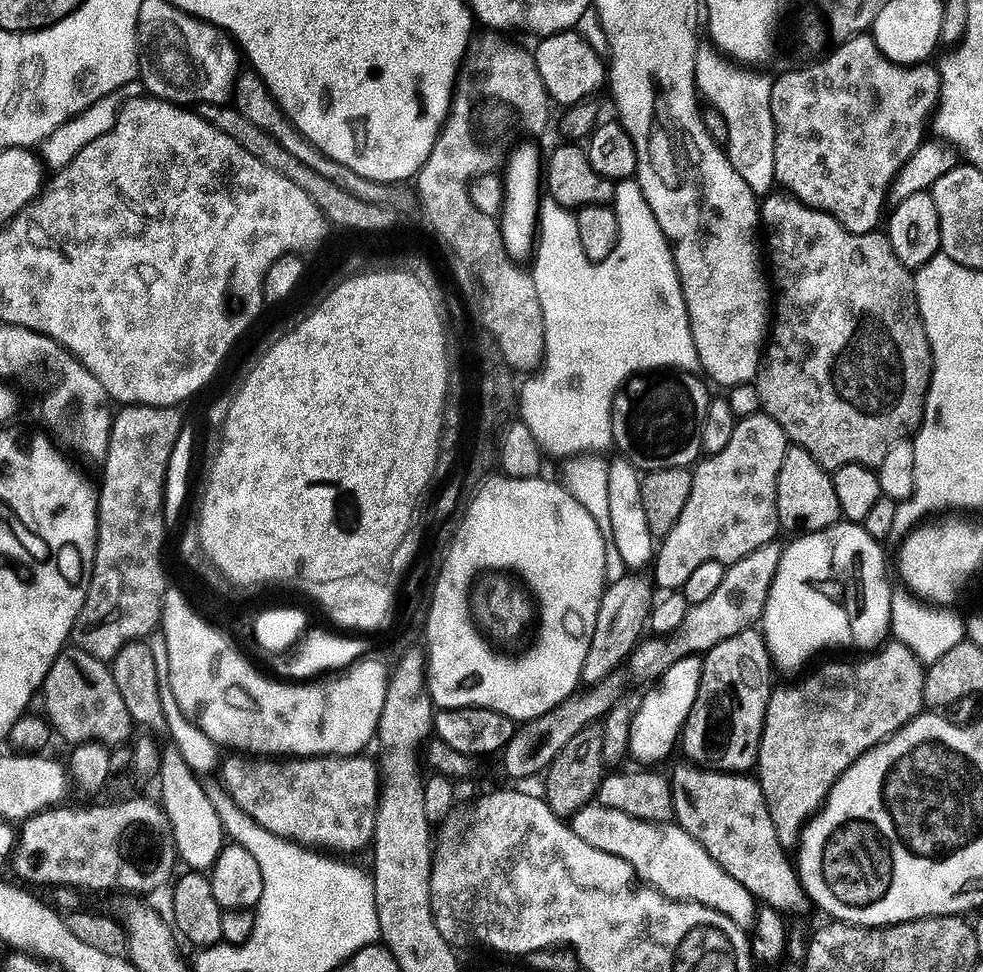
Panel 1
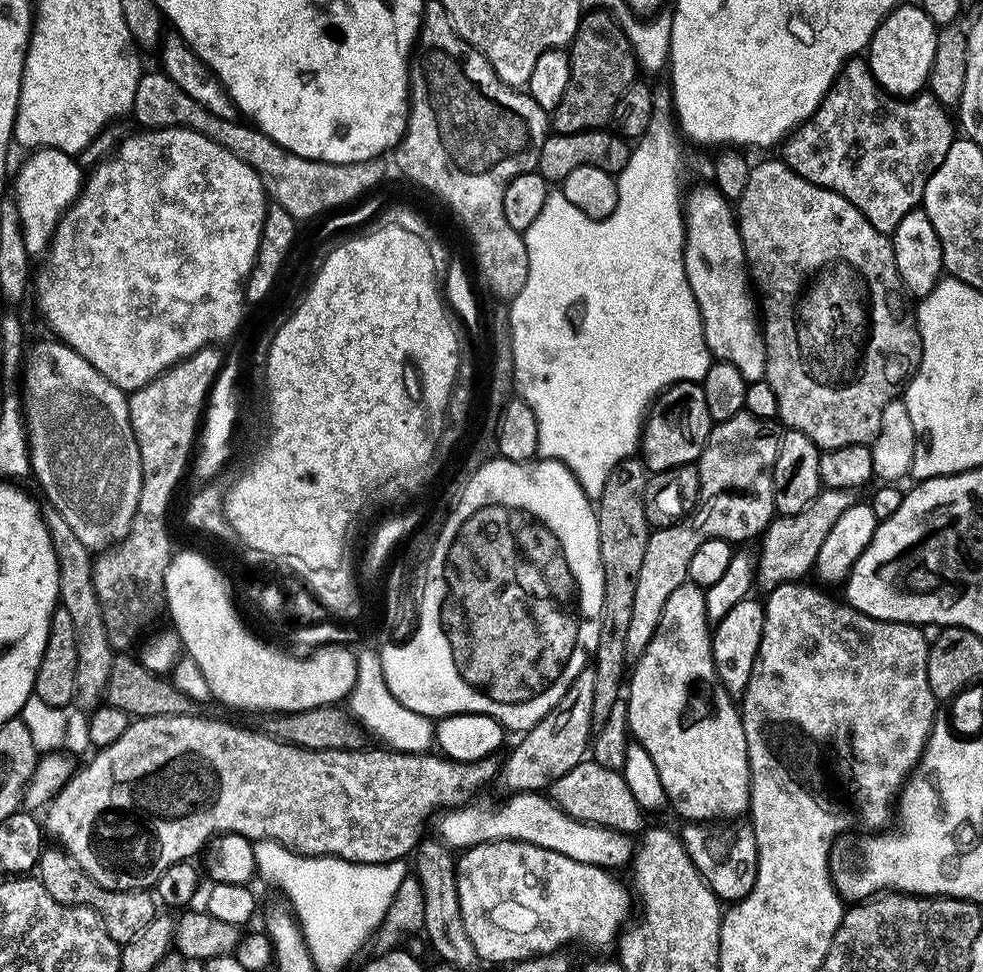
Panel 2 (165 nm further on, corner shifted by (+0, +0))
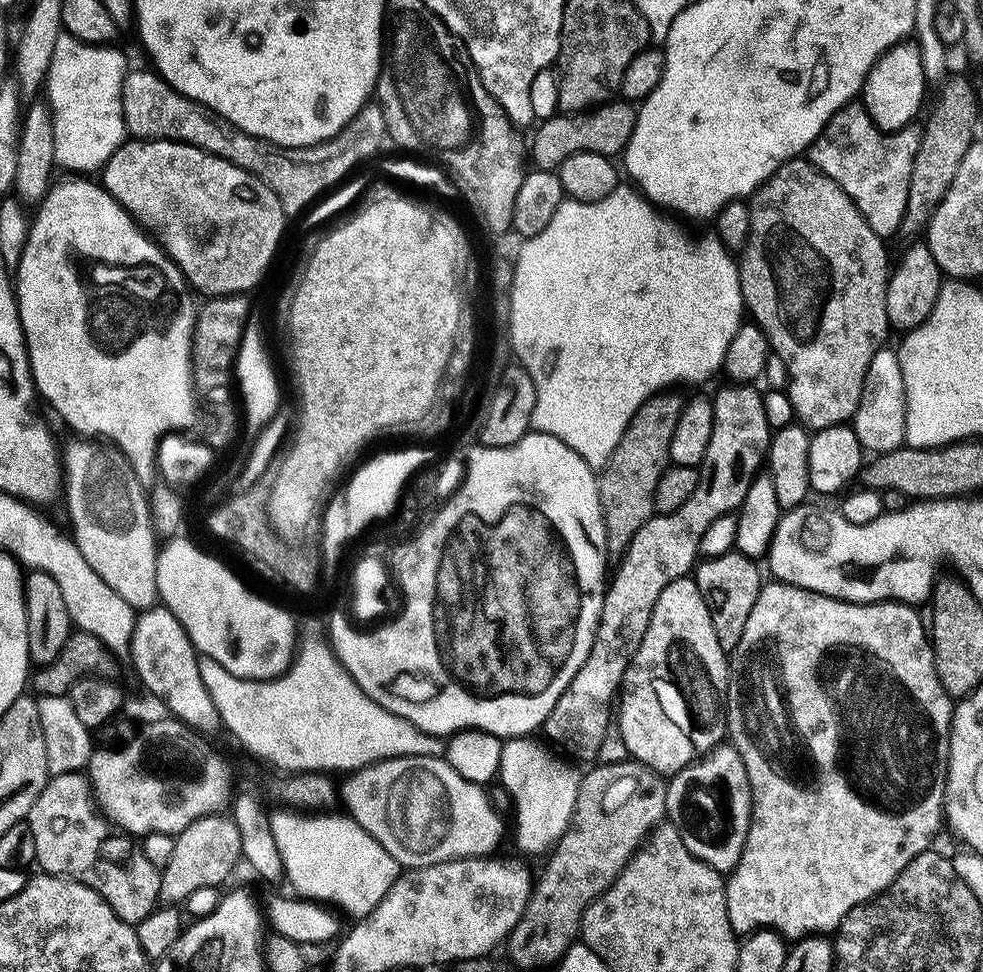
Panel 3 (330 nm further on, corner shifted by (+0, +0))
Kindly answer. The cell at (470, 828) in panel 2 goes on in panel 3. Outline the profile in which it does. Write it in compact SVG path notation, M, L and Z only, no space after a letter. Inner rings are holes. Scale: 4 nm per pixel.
M435 756L434 758L398 758L397 760L384 760L380 764L371 764L369 768L362 768L359 772L351 773L345 780L348 781L345 782L344 788L342 784L342 804L344 800L345 806L348 807L347 815L355 820L358 826L362 826L362 830L370 833L383 846L386 854L390 854L390 858L394 858L400 863L401 869L415 870L418 868L438 866L439 864L454 862L455 860L488 858L495 853L492 851L499 846L500 839L504 836L505 817L494 807L490 801L489 793L481 785L466 782L466 778L462 778L462 774L458 774L458 770L454 770L454 766L450 766L447 759Z

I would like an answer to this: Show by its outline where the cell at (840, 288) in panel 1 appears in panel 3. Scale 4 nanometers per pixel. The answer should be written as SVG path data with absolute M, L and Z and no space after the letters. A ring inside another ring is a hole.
M804 158L789 160L788 163L781 164L778 171L768 179L767 184L763 184L756 191L755 196L751 197L750 207L752 217L750 218L748 244L738 260L744 307L750 313L751 319L768 336L771 351L780 356L782 362L786 362L788 371L786 393L796 411L796 420L811 429L813 433L847 425L855 421L856 411L862 402L863 386L866 382L866 374L870 370L870 362L874 362L877 354L887 345L884 343L888 340L888 332L893 331L886 310L890 267L888 268L888 248L884 245L887 244L885 237L874 234L874 230L866 222L866 218L858 210L856 203L834 181L826 178L826 174L822 174Z

